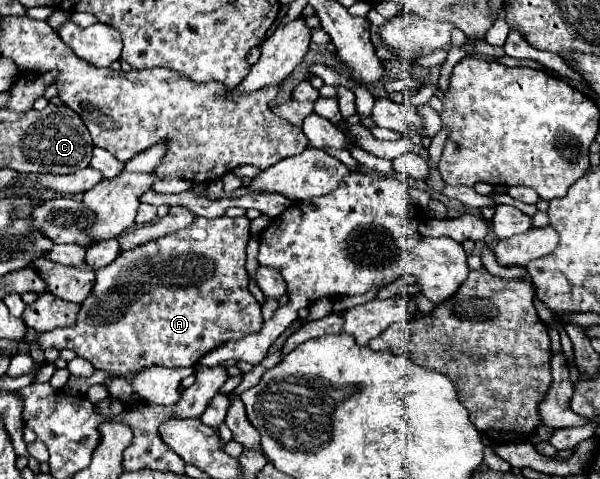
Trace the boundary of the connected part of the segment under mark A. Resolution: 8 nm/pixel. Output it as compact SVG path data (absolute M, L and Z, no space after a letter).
M245 216L197 218L191 226L179 232L141 244L129 252L121 252L113 264L95 272L95 286L87 300L81 302L77 324L43 332L37 336L35 344L41 350L69 348L77 356L89 360L97 370L131 380L137 372L151 366L195 366L213 348L259 332L263 324L261 306L247 290L249 274L245 268L245 248L249 242L249 224L251 222Z

